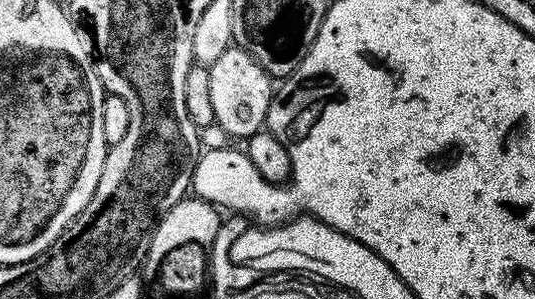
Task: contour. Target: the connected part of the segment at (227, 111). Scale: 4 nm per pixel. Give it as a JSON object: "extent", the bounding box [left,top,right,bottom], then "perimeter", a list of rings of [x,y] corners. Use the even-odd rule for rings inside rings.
{"extent":[208,46,273,138],"perimeter":[[[236,46],[226,50],[217,61],[210,64],[208,71],[216,126],[233,137],[251,138],[266,122],[273,94],[272,78],[247,51]]]}

